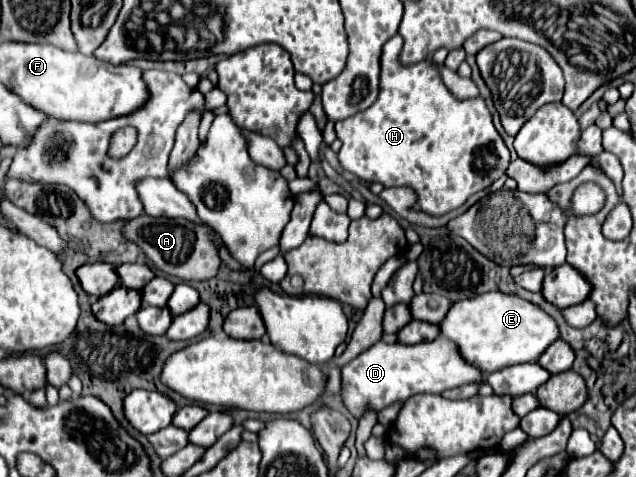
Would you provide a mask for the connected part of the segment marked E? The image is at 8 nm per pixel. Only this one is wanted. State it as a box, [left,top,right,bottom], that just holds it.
[440,290,560,374]

